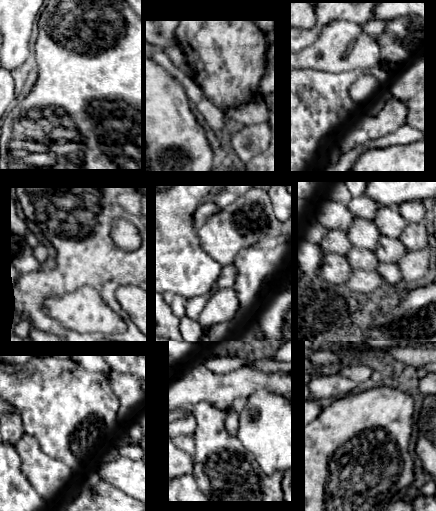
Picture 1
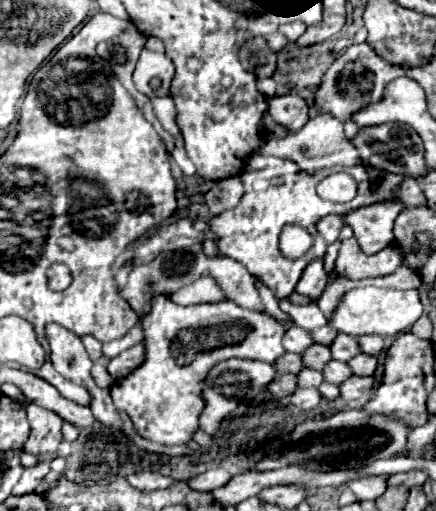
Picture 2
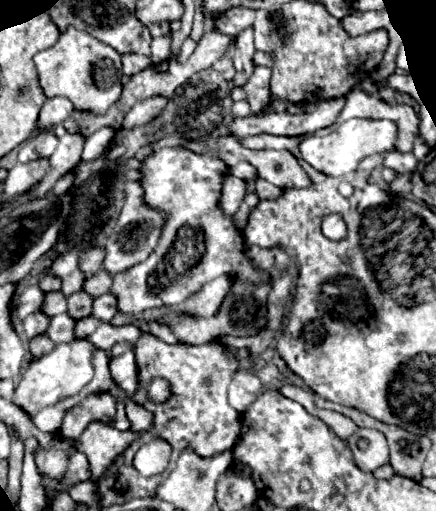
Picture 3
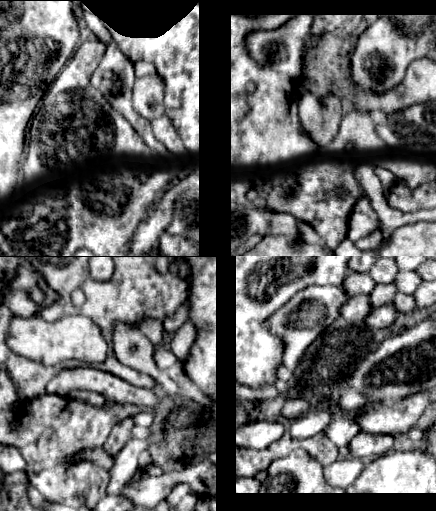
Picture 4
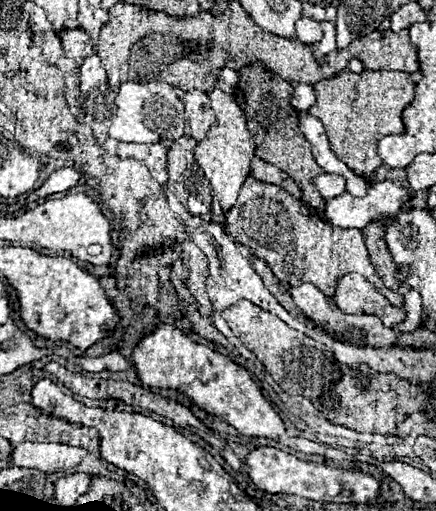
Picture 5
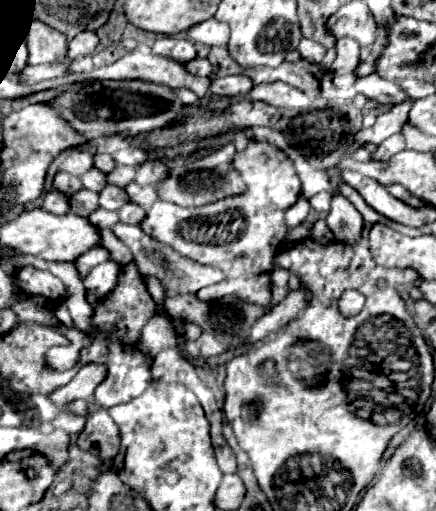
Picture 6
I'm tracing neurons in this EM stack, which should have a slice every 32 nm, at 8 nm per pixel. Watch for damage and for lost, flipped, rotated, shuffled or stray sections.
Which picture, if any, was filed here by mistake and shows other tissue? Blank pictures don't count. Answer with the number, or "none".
5

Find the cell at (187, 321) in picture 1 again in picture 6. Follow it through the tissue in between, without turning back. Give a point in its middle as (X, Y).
(321, 202)

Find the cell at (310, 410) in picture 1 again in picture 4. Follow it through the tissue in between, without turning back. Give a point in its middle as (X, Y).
(341, 473)

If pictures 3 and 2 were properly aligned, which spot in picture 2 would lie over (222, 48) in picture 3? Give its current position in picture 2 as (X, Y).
(50, 489)

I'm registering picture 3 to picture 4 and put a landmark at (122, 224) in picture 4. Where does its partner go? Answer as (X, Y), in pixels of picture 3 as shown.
(313, 276)

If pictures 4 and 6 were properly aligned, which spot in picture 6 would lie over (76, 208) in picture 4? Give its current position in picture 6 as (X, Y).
(340, 352)

